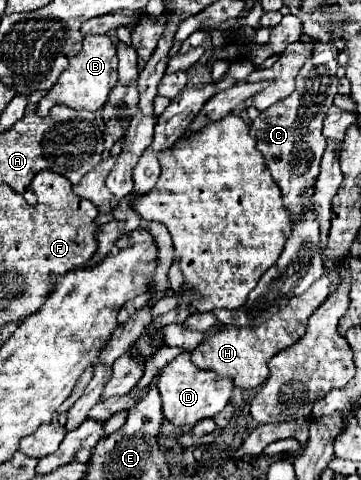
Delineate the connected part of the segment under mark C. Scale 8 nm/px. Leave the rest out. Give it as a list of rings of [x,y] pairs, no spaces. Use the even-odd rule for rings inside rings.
[[[315,43],[311,57],[305,61],[301,71],[297,73],[295,91],[273,103],[269,109],[261,111],[261,115],[251,123],[251,135],[257,139],[257,149],[265,157],[265,163],[283,193],[283,209],[291,217],[291,235],[285,241],[285,249],[279,255],[277,263],[267,269],[267,281],[261,281],[251,291],[251,305],[243,305],[239,309],[215,309],[221,325],[237,325],[237,327],[255,327],[267,321],[267,317],[275,315],[283,301],[287,303],[291,297],[309,289],[313,281],[317,281],[323,269],[323,251],[319,239],[319,223],[315,213],[315,201],[303,199],[303,193],[315,187],[319,177],[319,161],[325,151],[325,137],[321,135],[325,111],[333,105],[333,97],[337,95],[335,77],[337,71],[337,49],[331,43]]]

